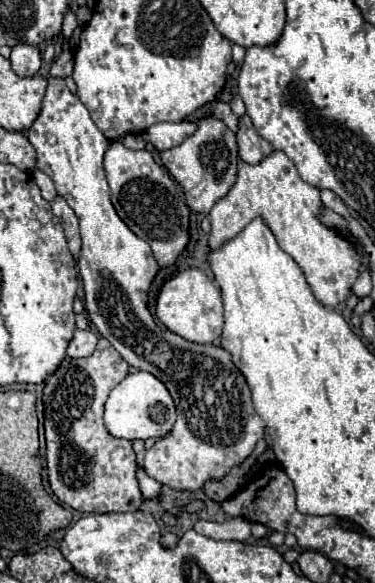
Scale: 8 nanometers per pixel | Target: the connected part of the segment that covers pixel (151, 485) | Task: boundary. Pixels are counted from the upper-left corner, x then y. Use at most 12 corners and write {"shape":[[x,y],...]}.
{"shape":[[137,466],[143,498],[157,498],[161,484]]}

